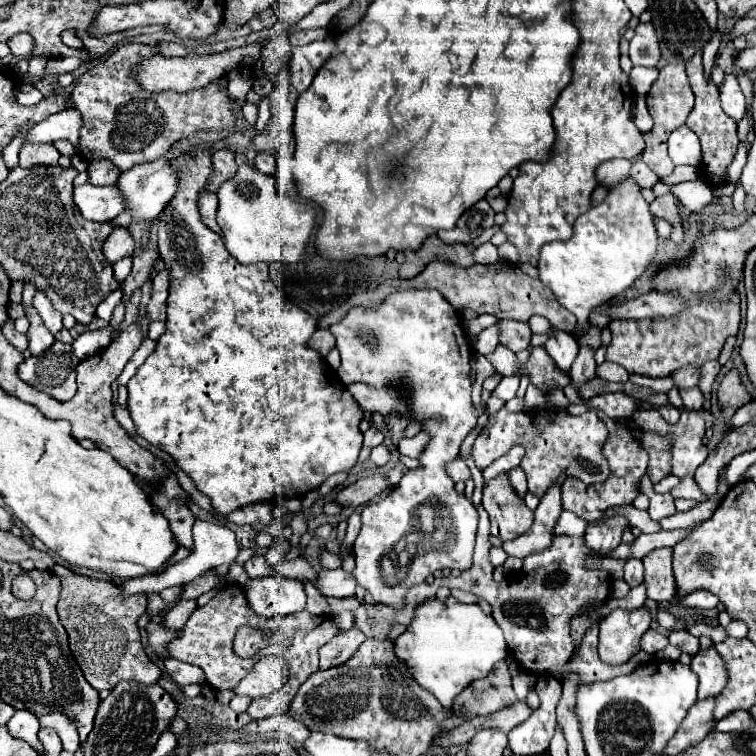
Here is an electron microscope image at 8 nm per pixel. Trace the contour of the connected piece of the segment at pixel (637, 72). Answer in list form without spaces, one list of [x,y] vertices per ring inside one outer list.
[[[634,66],[630,72],[630,84],[636,92],[646,94],[652,86],[652,82],[658,78],[659,70],[656,68],[642,68],[642,66]]]

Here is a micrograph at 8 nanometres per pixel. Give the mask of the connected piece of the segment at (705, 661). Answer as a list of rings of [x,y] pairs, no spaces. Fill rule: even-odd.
[[[714,644],[710,648],[702,648],[692,658],[690,668],[700,678],[700,684],[698,684],[698,700],[700,698],[708,698],[708,696],[716,696],[726,686],[726,680],[728,680],[726,662],[722,660],[722,656],[718,656],[718,650],[716,650]]]

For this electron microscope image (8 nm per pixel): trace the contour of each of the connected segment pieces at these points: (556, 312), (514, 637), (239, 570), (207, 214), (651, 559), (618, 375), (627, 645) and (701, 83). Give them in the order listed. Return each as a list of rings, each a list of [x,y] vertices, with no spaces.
[[[430,262],[414,280],[402,280],[402,278],[394,278],[394,280],[386,280],[380,286],[376,286],[374,290],[366,290],[366,292],[356,292],[350,296],[348,302],[344,302],[340,308],[332,310],[330,314],[326,314],[324,318],[320,318],[318,326],[320,328],[328,328],[330,324],[336,324],[338,320],[344,318],[344,314],[352,308],[352,306],[378,306],[388,294],[398,292],[398,290],[408,290],[408,288],[434,288],[438,290],[458,312],[464,308],[470,308],[478,314],[492,314],[496,318],[510,318],[510,320],[518,320],[518,322],[528,322],[530,316],[538,314],[548,318],[548,322],[558,328],[558,330],[566,330],[572,332],[576,318],[574,314],[566,312],[566,308],[562,308],[558,304],[558,300],[554,298],[554,294],[550,292],[550,288],[546,288],[538,278],[530,278],[528,274],[524,274],[516,264],[508,264],[508,262],[496,262],[490,266],[482,266],[482,264],[474,264],[472,268],[460,268],[454,264],[442,264],[442,262]]]
[[[478,508],[478,514],[480,514],[480,524],[478,524],[478,536],[476,536],[476,546],[474,546],[474,558],[472,558],[472,566],[470,570],[464,570],[460,576],[444,576],[444,578],[438,578],[434,580],[432,584],[420,584],[420,586],[414,586],[406,598],[408,598],[408,608],[402,612],[402,614],[396,614],[396,622],[398,624],[410,624],[416,616],[416,608],[420,606],[420,602],[424,600],[430,600],[436,596],[436,590],[446,586],[446,588],[460,588],[460,590],[466,590],[466,592],[472,592],[476,594],[478,598],[484,598],[490,606],[492,606],[492,616],[494,620],[498,622],[498,626],[502,628],[504,632],[504,638],[508,642],[508,648],[510,648],[510,654],[512,658],[526,670],[526,672],[532,672],[536,676],[540,674],[552,674],[552,676],[558,676],[554,672],[554,668],[562,668],[562,664],[566,664],[572,656],[572,650],[574,650],[574,642],[570,640],[570,618],[590,600],[602,600],[602,598],[608,598],[610,593],[611,579],[608,572],[604,570],[586,570],[584,568],[584,558],[590,554],[588,548],[584,546],[584,540],[582,538],[570,538],[570,536],[558,536],[554,538],[552,546],[548,550],[542,550],[542,552],[536,552],[536,554],[530,554],[526,556],[522,568],[518,572],[512,572],[510,576],[506,576],[504,580],[496,582],[492,572],[492,564],[486,562],[486,550],[490,550],[490,542],[488,542],[488,534],[490,534],[490,522],[488,522],[488,514],[484,508]]]
[[[196,520],[192,532],[194,532],[194,550],[192,550],[192,554],[190,554],[188,558],[184,558],[184,560],[172,564],[172,566],[170,566],[166,572],[162,572],[162,574],[126,580],[124,584],[118,586],[120,592],[122,592],[122,596],[134,596],[134,594],[140,594],[140,592],[144,592],[144,594],[160,594],[164,588],[184,586],[184,584],[196,580],[200,574],[204,574],[204,572],[208,572],[208,570],[214,570],[214,568],[220,566],[220,564],[228,564],[228,566],[230,566],[230,578],[234,576],[234,584],[246,586],[246,582],[250,580],[250,576],[246,574],[244,564],[236,562],[240,548],[238,548],[238,542],[236,542],[234,532],[232,532],[230,528],[226,528],[226,526],[214,526],[214,524],[202,522],[202,520]]]
[[[202,192],[200,198],[198,198],[198,210],[200,210],[202,222],[204,222],[210,230],[222,234],[220,228],[218,228],[218,222],[216,222],[216,212],[218,212],[218,198],[216,198],[216,194],[212,194],[212,192]]]
[[[656,548],[644,558],[646,568],[646,590],[648,598],[656,602],[672,602],[678,594],[674,570],[672,570],[672,548]]]
[[[614,362],[600,364],[596,368],[596,376],[602,378],[602,380],[608,380],[608,382],[628,382],[628,378],[630,378],[630,374],[622,366],[618,366]]]
[[[646,606],[636,610],[616,608],[600,620],[598,654],[608,664],[624,664],[640,652],[642,634],[650,628],[652,614]]]
[[[698,50],[690,60],[686,60],[686,72],[690,78],[692,92],[696,96],[696,106],[690,112],[686,124],[698,134],[700,144],[702,144],[702,162],[698,166],[700,178],[704,178],[712,188],[718,184],[726,182],[726,170],[734,160],[736,148],[738,148],[738,134],[736,134],[736,120],[730,120],[726,112],[720,106],[718,100],[718,86],[712,82],[712,78],[706,78],[704,64],[702,64],[702,50]]]

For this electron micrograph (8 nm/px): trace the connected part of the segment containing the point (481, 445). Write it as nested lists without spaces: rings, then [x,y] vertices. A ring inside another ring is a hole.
[[[500,410],[488,430],[484,430],[472,448],[472,458],[480,470],[484,470],[492,460],[508,452],[514,444],[524,444],[526,446],[526,456],[522,458],[522,470],[528,476],[528,490],[536,496],[542,496],[548,486],[562,474],[566,472],[568,476],[580,478],[588,484],[600,482],[608,476],[608,462],[602,458],[600,448],[608,438],[608,430],[604,422],[594,414],[594,412],[584,412],[580,416],[564,414],[564,412],[554,412],[554,410],[542,410],[542,412],[516,412],[510,414],[506,410]],[[580,458],[596,468],[596,472],[588,472],[584,464],[580,464]]]

